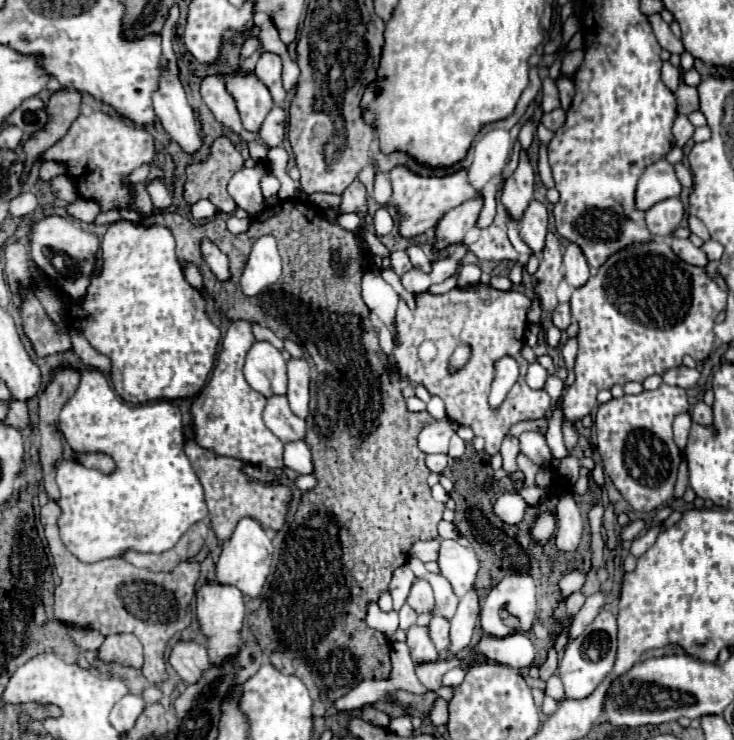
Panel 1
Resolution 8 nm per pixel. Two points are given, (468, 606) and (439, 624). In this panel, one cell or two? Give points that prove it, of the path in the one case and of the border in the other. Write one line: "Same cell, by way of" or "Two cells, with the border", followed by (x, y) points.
Two cells, with the border (445, 653), (450, 649), (451, 644), (450, 621)

